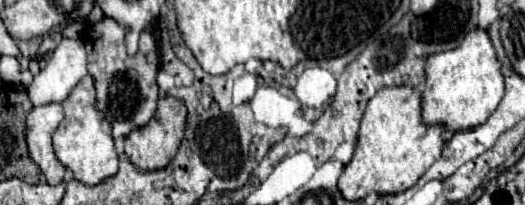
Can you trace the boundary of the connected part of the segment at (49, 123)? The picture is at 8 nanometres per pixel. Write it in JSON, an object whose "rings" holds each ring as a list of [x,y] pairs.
{"rings":[[[42,105],[34,107],[28,113],[28,125],[26,125],[26,139],[28,139],[28,151],[32,161],[40,167],[44,173],[48,185],[58,185],[66,177],[66,169],[56,159],[52,151],[52,135],[62,123],[64,113],[62,105]]]}

